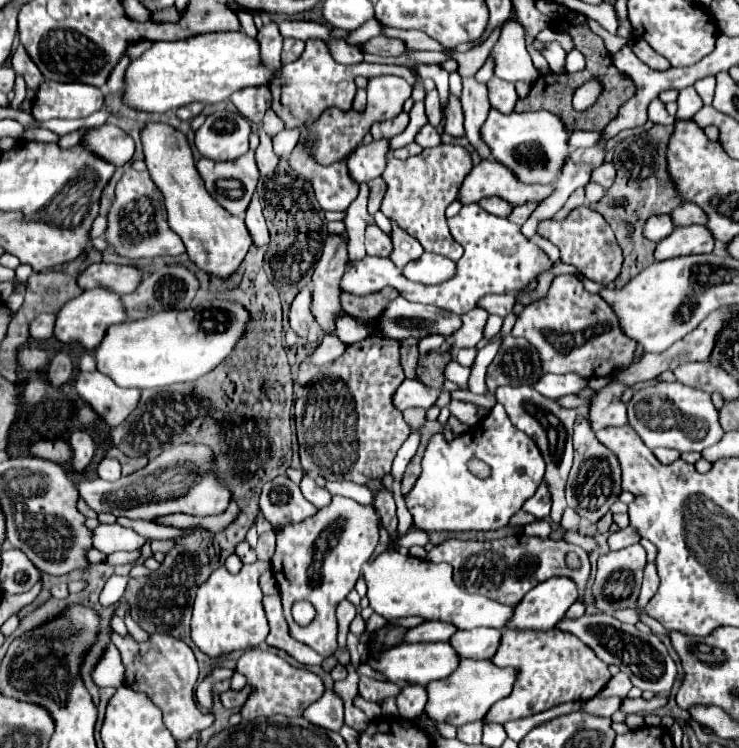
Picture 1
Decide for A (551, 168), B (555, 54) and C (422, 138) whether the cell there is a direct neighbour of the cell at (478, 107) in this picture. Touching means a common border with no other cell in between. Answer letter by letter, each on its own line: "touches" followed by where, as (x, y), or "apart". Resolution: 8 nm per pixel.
A: touches (482, 137)
B: apart
C: apart

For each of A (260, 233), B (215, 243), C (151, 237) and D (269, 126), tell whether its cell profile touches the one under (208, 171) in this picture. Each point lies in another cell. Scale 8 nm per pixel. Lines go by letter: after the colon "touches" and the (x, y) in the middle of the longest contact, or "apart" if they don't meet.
A: touches (248, 206)
B: touches (212, 196)
C: apart
D: apart

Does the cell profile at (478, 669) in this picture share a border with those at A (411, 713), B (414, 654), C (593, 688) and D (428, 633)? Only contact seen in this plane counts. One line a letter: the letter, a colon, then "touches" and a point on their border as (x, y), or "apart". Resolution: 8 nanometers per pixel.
A: touches (426, 700)
B: touches (445, 676)
C: touches (512, 685)
D: apart

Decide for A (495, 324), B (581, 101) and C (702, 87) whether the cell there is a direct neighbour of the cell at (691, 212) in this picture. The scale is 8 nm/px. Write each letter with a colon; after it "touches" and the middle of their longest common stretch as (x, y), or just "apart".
A: apart
B: apart
C: apart

